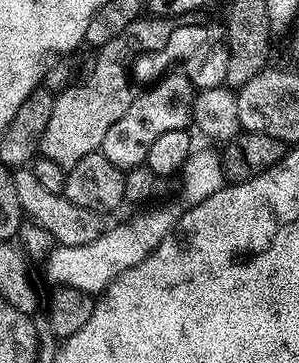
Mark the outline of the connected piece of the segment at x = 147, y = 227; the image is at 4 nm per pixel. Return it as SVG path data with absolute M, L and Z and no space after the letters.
M198 146L187 157L183 169L179 173L181 179L181 192L170 203L162 207L150 206L141 209L138 215L130 217L126 223L117 223L113 228L106 230L95 241L87 241L87 245L57 245L48 252L49 260L45 263L45 275L50 279L50 284L66 287L83 285L83 291L91 287L91 295L98 296L99 285L101 292L107 290L111 281L119 277L127 269L139 265L164 239L173 231L182 215L189 211L199 201L207 201L211 193L219 193L219 189L226 186L225 170L221 164L221 151L212 151L209 147Z

